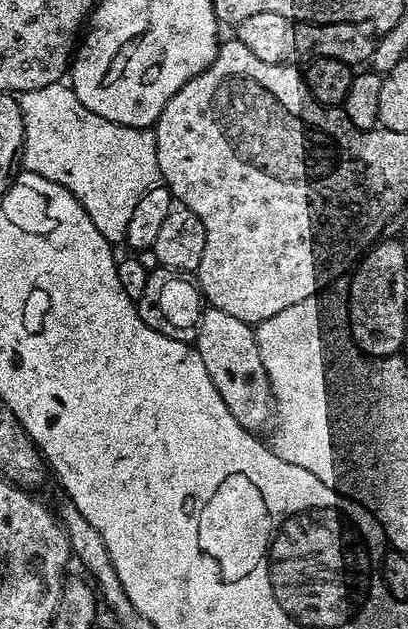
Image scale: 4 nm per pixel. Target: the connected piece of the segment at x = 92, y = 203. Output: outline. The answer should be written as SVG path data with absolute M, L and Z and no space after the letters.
M59 81L44 89L23 91L17 96L24 117L20 163L25 170L64 185L92 217L92 225L112 245L125 240L128 217L136 201L159 186L156 137L144 127L116 125L84 109L73 87Z

